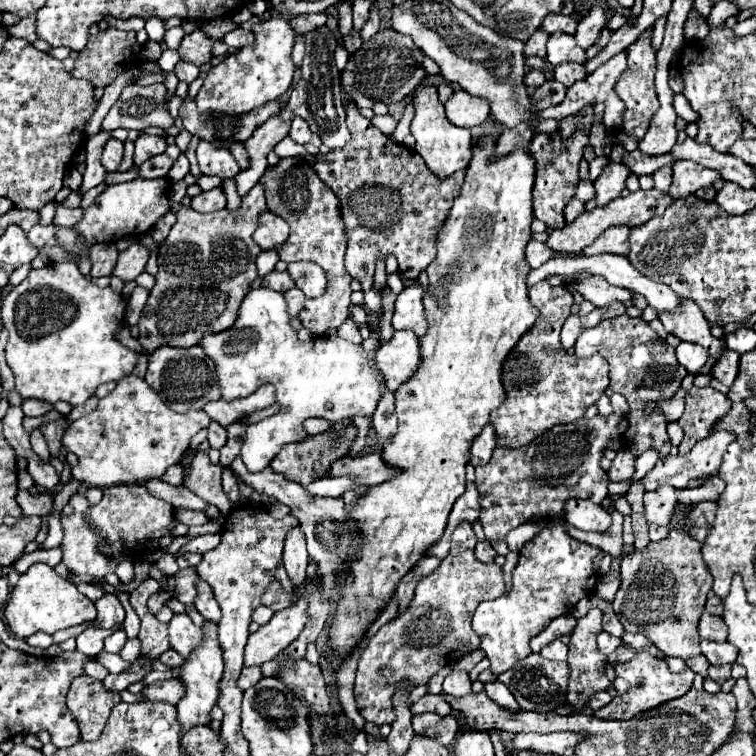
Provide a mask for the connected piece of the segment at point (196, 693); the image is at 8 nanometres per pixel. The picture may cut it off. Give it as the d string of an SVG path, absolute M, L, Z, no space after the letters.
M206 621L202 631L204 631L202 647L196 647L194 655L190 655L190 659L186 659L182 669L180 669L180 679L186 687L184 697L176 705L178 707L178 721L182 723L182 733L186 733L188 729L192 729L196 725L208 725L210 723L208 713L218 701L218 683L220 683L222 671L224 671L224 659L222 659L222 647L218 643L216 623Z

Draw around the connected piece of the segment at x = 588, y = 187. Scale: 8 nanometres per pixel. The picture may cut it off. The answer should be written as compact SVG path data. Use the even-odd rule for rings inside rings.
M584 159L580 163L580 179L576 187L576 197L582 201L590 201L594 197L594 187L592 187L592 181L588 179L588 163Z

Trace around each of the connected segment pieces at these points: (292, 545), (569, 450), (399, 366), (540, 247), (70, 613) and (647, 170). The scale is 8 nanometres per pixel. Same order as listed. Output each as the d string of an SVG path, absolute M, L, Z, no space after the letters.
M298 527L286 535L284 543L284 567L288 571L288 577L294 585L302 583L306 579L306 565L308 565L308 551L306 551L306 539Z
M616 413L610 417L596 415L590 421L580 419L574 425L556 425L550 431L546 431L546 435L540 435L538 439L534 439L534 443L528 447L520 447L520 449L496 447L490 463L486 467L476 469L476 487L480 493L480 505L482 505L480 523L484 527L486 539L502 541L508 531L530 521L532 517L536 519L564 517L564 503L568 499L590 499L592 503L602 503L604 497L608 495L608 489L606 489L608 475L600 467L600 457L604 455L604 445L610 441L620 441L626 427L628 427L628 421L622 415L616 415Z
M396 331L390 341L382 343L374 353L374 365L384 385L396 391L420 365L420 343L412 331Z
M530 239L528 247L526 247L526 261L528 265L534 269L534 267L540 267L542 263L546 263L548 259L552 259L554 253L546 247L546 243L540 243L536 239Z
M34 563L24 575L20 575L16 587L10 593L4 615L6 615L10 631L20 639L28 639L30 635L38 631L52 635L60 629L68 629L86 621L94 621L96 607L88 597L84 597L76 589L72 581L62 579L50 565Z
M638 149L632 151L632 153L626 153L622 157L622 161L626 163L626 167L630 167L630 171L634 175L652 175L662 165L672 165L674 163L670 153L658 155L658 157L648 157L648 155L642 155L642 151L638 151Z

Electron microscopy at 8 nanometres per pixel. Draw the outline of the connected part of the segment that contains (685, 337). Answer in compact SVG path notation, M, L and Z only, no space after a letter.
M682 299L674 311L662 311L658 313L658 319L662 321L666 333L672 333L680 337L682 341L692 341L708 349L710 355L720 357L722 353L722 341L714 339L710 333L710 325L702 313L702 309L692 299Z

